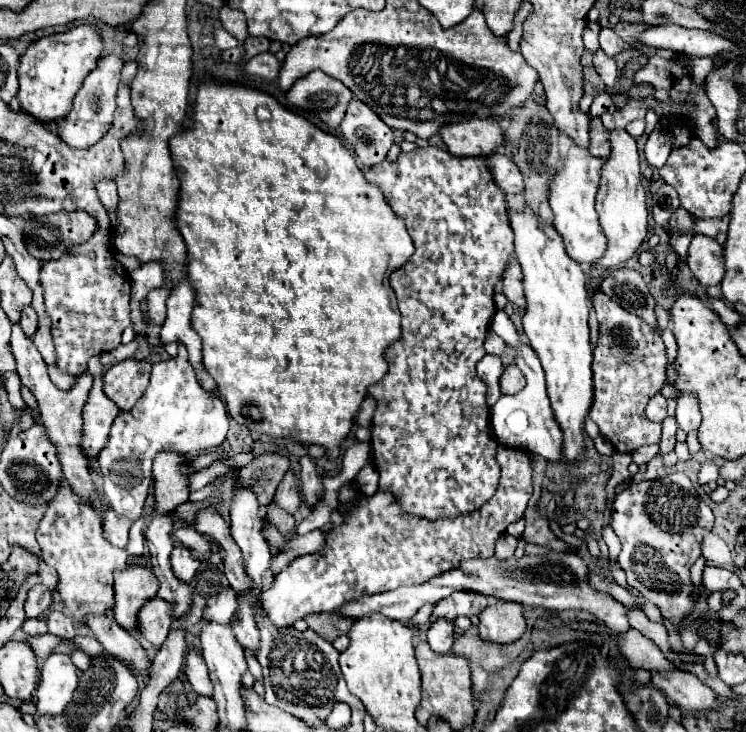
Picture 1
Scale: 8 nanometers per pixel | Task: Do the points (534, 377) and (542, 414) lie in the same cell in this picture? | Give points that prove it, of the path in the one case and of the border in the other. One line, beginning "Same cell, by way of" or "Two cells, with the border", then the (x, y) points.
Same cell, by way of (535, 396)

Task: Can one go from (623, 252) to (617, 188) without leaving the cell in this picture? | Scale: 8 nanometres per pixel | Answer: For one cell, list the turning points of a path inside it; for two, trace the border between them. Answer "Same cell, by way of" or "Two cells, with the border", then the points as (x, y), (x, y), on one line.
Same cell, by way of (630, 238)

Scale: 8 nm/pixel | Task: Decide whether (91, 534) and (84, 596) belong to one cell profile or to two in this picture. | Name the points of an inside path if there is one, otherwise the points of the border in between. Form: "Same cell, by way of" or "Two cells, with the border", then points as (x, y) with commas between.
Same cell, by way of (90, 566)

